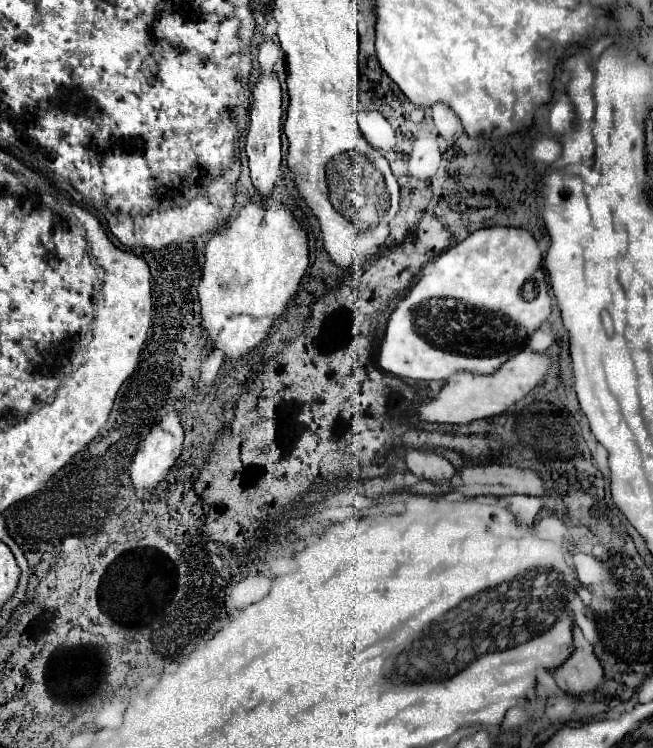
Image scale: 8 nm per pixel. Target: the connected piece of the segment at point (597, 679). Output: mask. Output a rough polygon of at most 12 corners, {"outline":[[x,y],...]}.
{"outline":[[572,626],[574,652],[552,676],[564,692],[592,692],[604,670],[592,644]]}

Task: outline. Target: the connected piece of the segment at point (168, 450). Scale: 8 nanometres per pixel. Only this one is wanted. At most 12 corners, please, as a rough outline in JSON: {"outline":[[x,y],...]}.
{"outline":[[174,412],[150,430],[132,460],[134,490],[152,490],[180,456]]}

